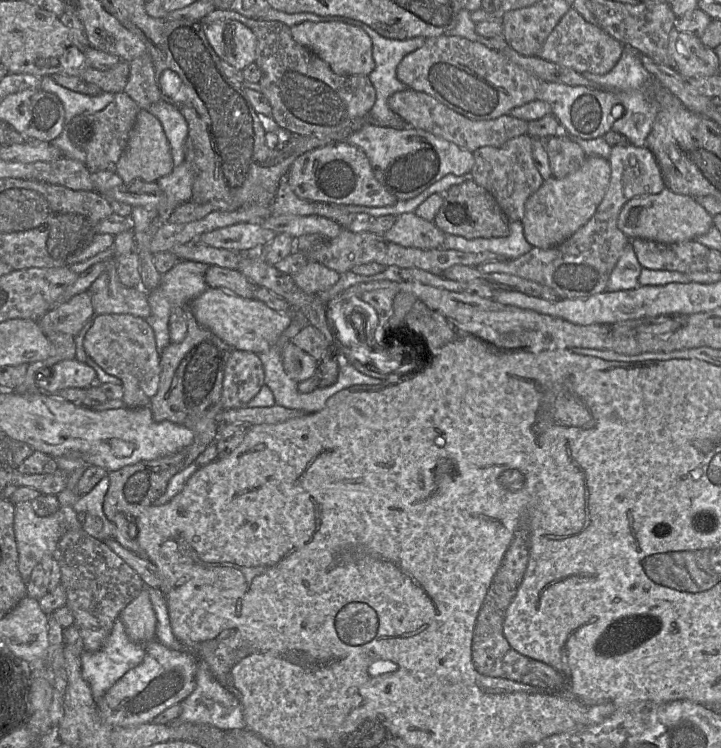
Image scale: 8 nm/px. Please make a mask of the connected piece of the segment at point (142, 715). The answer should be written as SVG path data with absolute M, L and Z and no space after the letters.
M156 638L145 644L145 657L137 667L129 670L97 702L103 721L113 727L130 727L151 723L169 707L181 703L196 687L196 657L187 650L173 650L161 644Z

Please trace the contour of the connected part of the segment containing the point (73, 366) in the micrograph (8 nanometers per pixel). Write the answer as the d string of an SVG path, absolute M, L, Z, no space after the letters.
M75 358L62 360L35 373L35 383L45 393L54 393L65 388L86 389L96 381L96 371Z

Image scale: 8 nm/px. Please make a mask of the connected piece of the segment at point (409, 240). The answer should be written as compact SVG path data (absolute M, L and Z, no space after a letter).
M406 212L397 216L394 225L383 236L404 247L436 249L441 247L445 235L433 221Z

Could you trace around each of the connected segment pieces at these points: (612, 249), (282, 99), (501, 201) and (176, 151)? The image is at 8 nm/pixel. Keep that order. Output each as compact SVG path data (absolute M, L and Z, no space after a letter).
M632 143L613 146L609 162L611 165L611 178L603 200L591 219L571 237L549 249L533 247L529 252L514 260L489 261L475 267L484 273L508 273L538 282L553 289L560 299L587 298L605 291L611 272L615 268L625 247L631 243L631 239L617 226L618 216L622 207L634 197L658 194L665 188L657 160L652 151L645 146L638 147Z
M216 9L201 22L206 26L227 19L243 23L257 38L255 63L262 74L260 91L268 99L272 117L280 128L292 134L346 141L368 121L368 114L376 101L376 90L368 76L334 73L325 61L297 43L290 27L279 21L251 19L232 10Z
M524 134L508 140L501 147L484 146L473 152L472 180L484 187L497 201L507 218L521 221L525 215L525 202L543 184L544 180L532 157L533 137Z
M170 100L154 103L147 110L160 121L170 145L174 167L178 167L185 161L188 122L178 106Z

